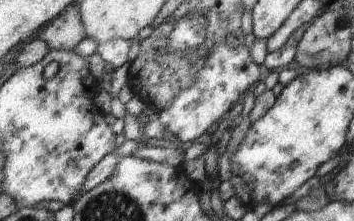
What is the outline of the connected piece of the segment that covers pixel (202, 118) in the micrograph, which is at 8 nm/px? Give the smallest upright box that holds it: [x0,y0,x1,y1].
[150,42,266,141]

